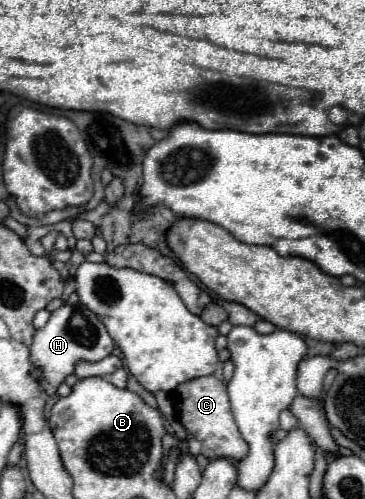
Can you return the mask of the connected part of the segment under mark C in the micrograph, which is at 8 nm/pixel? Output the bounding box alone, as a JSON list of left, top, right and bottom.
[170,376,248,460]

